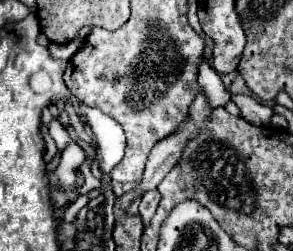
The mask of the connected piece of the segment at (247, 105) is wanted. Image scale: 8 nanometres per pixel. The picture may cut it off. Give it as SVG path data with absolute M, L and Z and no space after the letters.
M232 94L232 102L240 108L242 118L256 124L256 126L268 126L270 118L274 116L274 110L270 104L262 104L260 100L244 94Z

